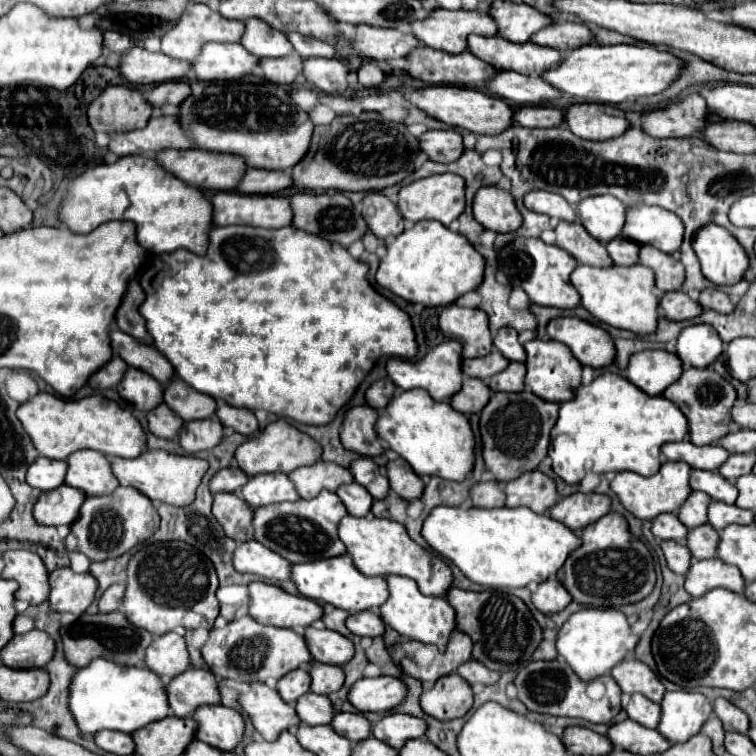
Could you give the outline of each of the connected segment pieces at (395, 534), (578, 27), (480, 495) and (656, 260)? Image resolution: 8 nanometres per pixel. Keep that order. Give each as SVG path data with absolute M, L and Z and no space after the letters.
M348 514L340 522L338 536L346 544L348 554L352 556L356 568L366 576L382 576L382 578L390 574L406 576L418 582L420 592L428 596L442 596L442 598L448 594L448 588L452 586L452 570L448 568L448 564L440 556L418 546L408 536L406 528L394 520L382 520L372 514L366 518L356 518Z
M556 22L532 36L532 42L540 46L550 46L562 52L572 48L580 48L586 44L596 44L592 30L586 24L572 24L572 22Z
M496 480L490 482L478 482L470 490L470 498L476 508L500 508L506 502L504 490Z
M642 246L640 264L656 272L656 288L660 292L672 292L684 284L684 266L670 254L664 254L652 246Z

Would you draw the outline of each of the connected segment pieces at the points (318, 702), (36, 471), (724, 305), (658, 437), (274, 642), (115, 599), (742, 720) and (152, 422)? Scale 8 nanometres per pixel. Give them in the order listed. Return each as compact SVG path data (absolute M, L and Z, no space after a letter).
M308 692L296 702L296 712L302 722L316 726L316 724L330 724L334 718L332 702L328 696Z
M38 456L34 460L34 464L28 468L26 482L32 488L38 488L38 490L48 492L48 490L54 490L54 488L58 488L58 486L64 484L66 470L68 470L68 464L66 462Z
M716 288L702 290L698 302L702 304L704 310L716 310L716 312L722 312L722 314L730 314L736 308L736 304L724 292L720 292Z
M604 372L592 384L580 386L574 400L560 404L548 456L552 458L554 472L568 484L578 484L584 478L588 460L596 474L630 470L640 476L652 476L662 466L662 444L680 442L686 436L688 420L676 404L664 400L664 396L644 394L620 374Z
M250 616L232 620L224 628L212 628L208 642L202 646L202 658L214 676L236 682L266 682L270 678L280 680L284 674L312 662L312 654L302 634L258 624Z
M114 584L114 586L110 586L110 588L102 594L102 598L100 598L100 602L98 602L100 612L106 614L106 612L114 612L114 610L118 610L118 608L122 606L124 592L126 592L126 586L122 586L122 584Z
M718 698L718 700L714 702L714 714L722 720L726 732L746 734L748 728L750 728L748 716L746 716L738 706L734 706L732 702L728 702L726 698Z
M160 404L156 410L148 412L148 428L156 436L172 440L172 438L178 438L182 420L166 404Z

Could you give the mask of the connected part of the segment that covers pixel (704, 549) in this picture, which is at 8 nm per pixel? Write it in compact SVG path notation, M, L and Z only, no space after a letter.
M704 524L704 526L698 526L696 530L692 530L688 534L686 544L688 544L688 548L696 560L706 560L706 558L716 556L718 542L720 542L720 534L710 524Z

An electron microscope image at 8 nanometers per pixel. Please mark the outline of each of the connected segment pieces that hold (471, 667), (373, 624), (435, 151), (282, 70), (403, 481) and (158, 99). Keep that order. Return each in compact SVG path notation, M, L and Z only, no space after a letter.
M470 660L470 664L462 664L456 672L464 680L468 680L468 684L496 684L500 678L498 672L484 668L484 664L480 664L476 660Z
M370 610L366 612L358 612L358 614L352 614L348 620L346 620L346 626L352 634L356 636L370 636L370 638L376 638L376 636L382 636L384 634L384 622L380 618L378 622L378 616Z
M430 130L420 136L420 148L434 162L452 162L464 152L462 136L456 130Z
M298 52L284 58L260 58L260 70L274 84L292 84L302 78L302 58Z
M398 458L394 462L388 462L388 480L390 480L390 488L404 500L414 500L420 498L424 492L424 482L420 480L420 476L408 466L406 460Z
M164 82L158 84L150 94L148 94L148 102L152 108L162 108L164 104L172 104L178 106L182 100L186 100L190 96L190 86L186 82Z

